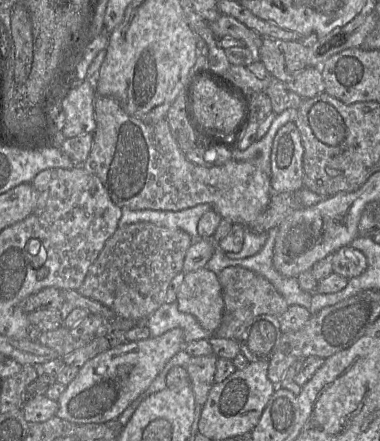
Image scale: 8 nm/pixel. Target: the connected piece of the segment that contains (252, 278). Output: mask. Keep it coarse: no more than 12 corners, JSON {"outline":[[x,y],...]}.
{"outline":[[241,266],[218,274],[222,338],[289,307],[263,276]]}

